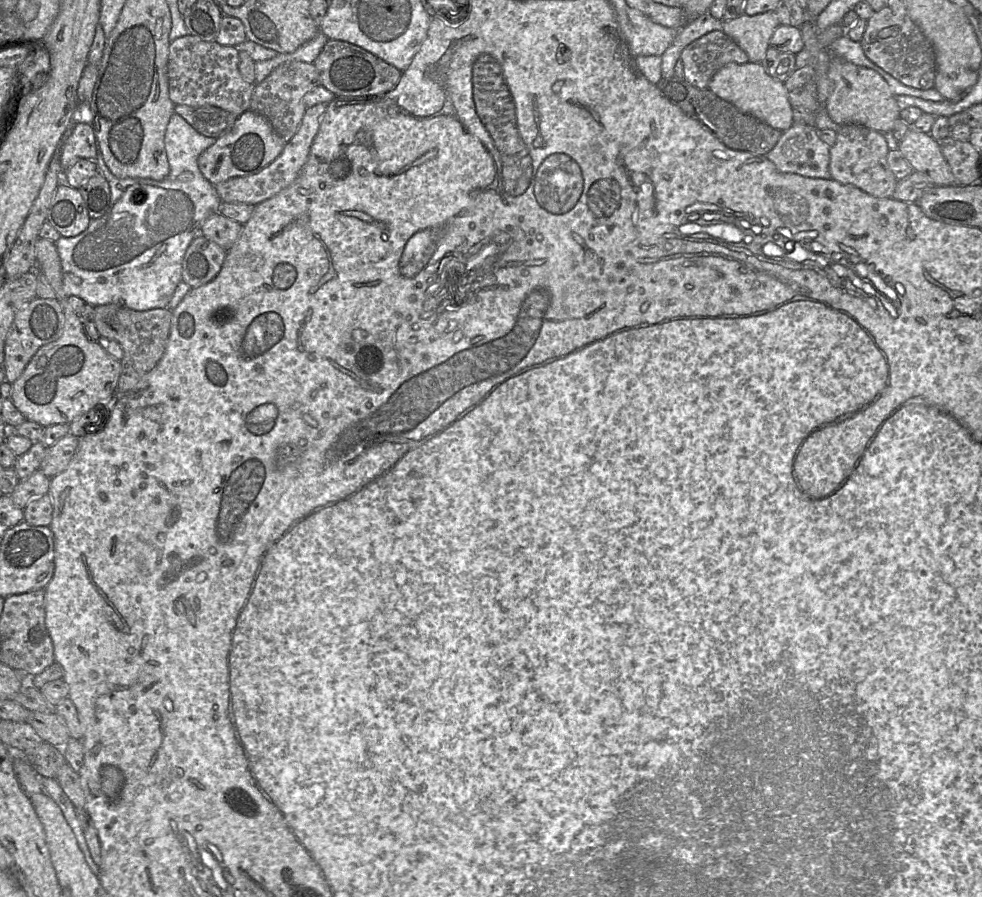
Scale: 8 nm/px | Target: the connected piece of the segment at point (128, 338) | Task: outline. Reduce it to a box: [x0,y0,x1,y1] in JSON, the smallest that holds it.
[94,304,171,395]

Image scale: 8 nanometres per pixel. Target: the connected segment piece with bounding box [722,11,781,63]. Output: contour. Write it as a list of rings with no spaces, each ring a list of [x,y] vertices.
[[[775,11],[754,16],[743,13],[735,19],[724,21],[722,32],[747,54],[749,62],[761,63],[780,25]]]

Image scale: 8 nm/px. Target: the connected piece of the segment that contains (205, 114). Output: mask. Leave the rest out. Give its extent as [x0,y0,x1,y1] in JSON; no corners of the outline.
[174,105,237,139]

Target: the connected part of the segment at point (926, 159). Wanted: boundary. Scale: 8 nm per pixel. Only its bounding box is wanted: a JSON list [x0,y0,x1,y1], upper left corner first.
[898,129,955,186]

